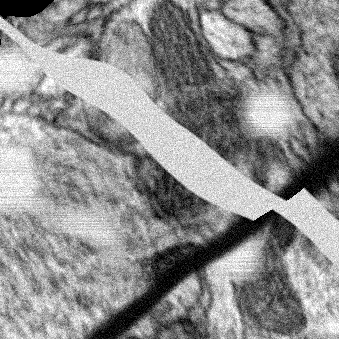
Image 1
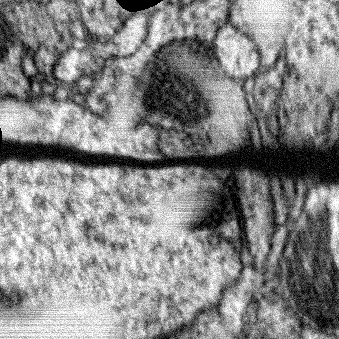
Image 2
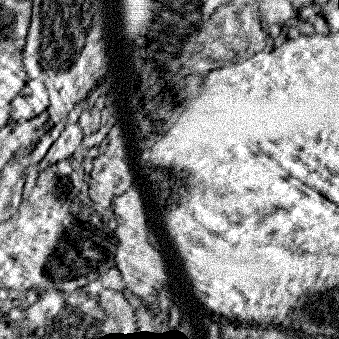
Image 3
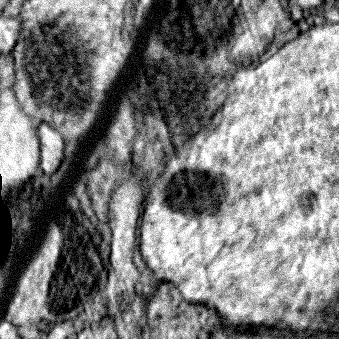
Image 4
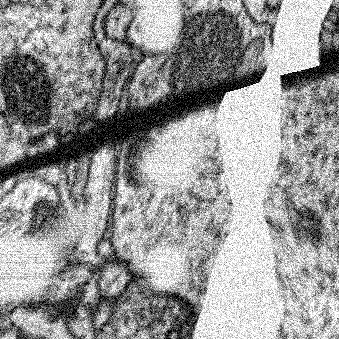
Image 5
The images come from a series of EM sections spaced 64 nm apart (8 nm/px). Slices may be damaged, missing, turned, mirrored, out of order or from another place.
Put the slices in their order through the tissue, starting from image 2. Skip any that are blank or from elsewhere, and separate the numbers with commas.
2, 5, 4, 1, 3

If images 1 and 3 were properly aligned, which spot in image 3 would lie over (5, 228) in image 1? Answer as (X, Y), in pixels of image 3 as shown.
(330, 159)

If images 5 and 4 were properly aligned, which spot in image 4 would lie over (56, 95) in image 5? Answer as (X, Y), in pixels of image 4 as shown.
(90, 78)

